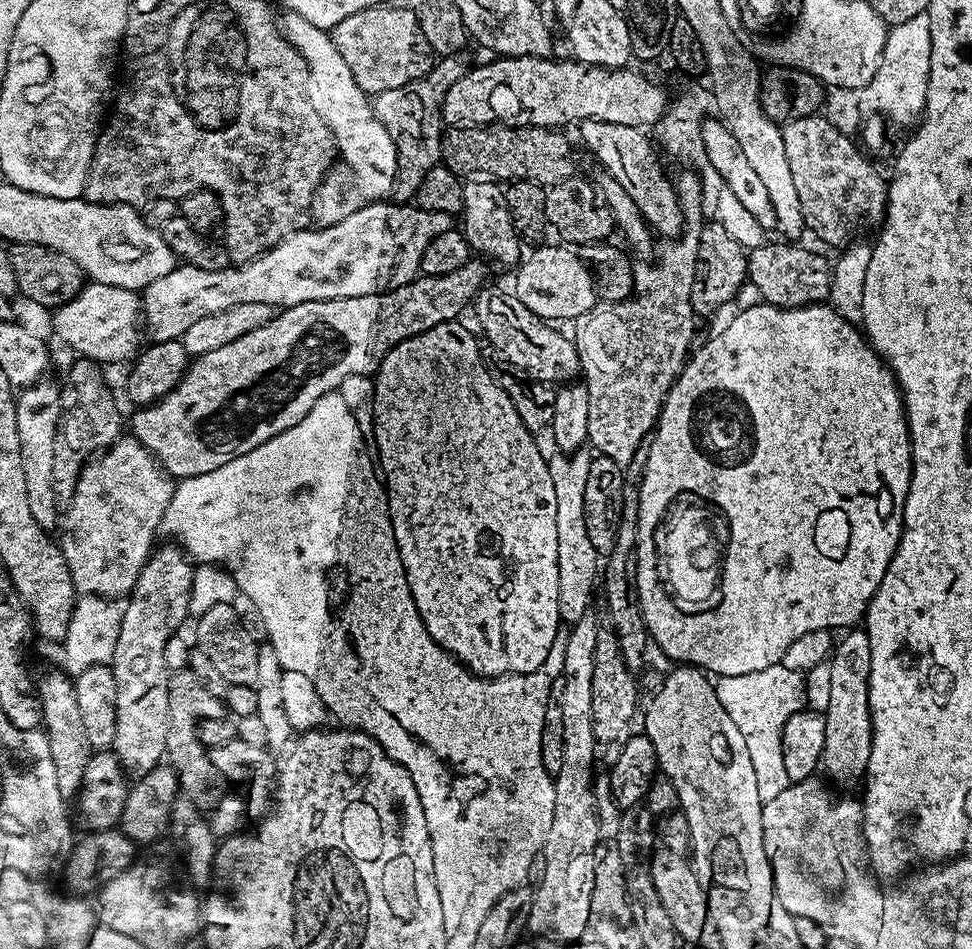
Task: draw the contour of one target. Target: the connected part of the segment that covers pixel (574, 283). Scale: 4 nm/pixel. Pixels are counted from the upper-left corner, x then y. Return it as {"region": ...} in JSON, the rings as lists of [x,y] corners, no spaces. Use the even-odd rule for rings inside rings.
{"region":[[[552,244],[549,248],[540,248],[521,259],[516,272],[514,295],[520,299],[522,306],[535,316],[549,322],[568,320],[574,322],[586,314],[598,303],[594,273],[571,247]]]}

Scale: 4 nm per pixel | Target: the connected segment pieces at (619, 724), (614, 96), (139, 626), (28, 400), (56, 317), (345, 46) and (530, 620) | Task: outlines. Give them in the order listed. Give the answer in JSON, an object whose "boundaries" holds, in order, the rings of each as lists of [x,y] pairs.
{"boundaries":[[[[601,626],[598,630],[598,647],[594,650],[594,691],[590,702],[594,706],[594,738],[601,745],[608,744],[609,753],[615,754],[634,734],[632,719],[637,719],[636,680],[629,672],[618,646],[618,638],[611,627]]],[[[510,56],[507,58],[496,58],[493,59],[493,64],[484,64],[481,68],[465,71],[462,78],[458,78],[458,82],[454,82],[448,87],[447,92],[444,94],[444,103],[442,105],[442,120],[445,125],[453,128],[462,128],[465,126],[488,126],[497,119],[496,108],[492,105],[492,96],[496,96],[500,92],[500,88],[508,88],[508,96],[512,99],[512,105],[508,108],[507,119],[512,122],[519,122],[521,125],[530,128],[555,128],[559,129],[560,124],[572,124],[575,125],[577,122],[583,120],[601,120],[602,122],[608,123],[621,123],[623,126],[636,127],[643,130],[650,129],[653,126],[659,125],[660,120],[663,118],[665,112],[668,111],[670,105],[670,96],[667,96],[658,85],[652,80],[647,80],[640,72],[632,72],[633,70],[619,70],[610,68],[593,68],[587,64],[581,64],[575,59],[567,58],[568,60],[560,60],[555,64],[555,59],[552,58],[541,58],[539,56]]],[[[157,547],[142,565],[126,597],[128,605],[123,605],[114,632],[110,667],[116,687],[116,717],[111,751],[116,753],[117,762],[129,778],[146,775],[160,766],[168,751],[166,734],[170,710],[170,671],[164,653],[167,640],[175,637],[184,620],[189,619],[190,586],[194,571],[184,549],[171,547]]],[[[37,382],[31,387],[25,387],[16,398],[16,417],[18,418],[18,442],[20,443],[20,453],[22,454],[22,470],[26,473],[26,498],[30,498],[30,514],[34,514],[34,522],[38,522],[38,526],[45,530],[52,530],[55,524],[58,524],[58,516],[56,520],[56,492],[58,493],[58,485],[55,481],[54,474],[54,442],[56,434],[60,430],[60,384],[44,384],[45,382]]],[[[88,282],[68,304],[51,313],[52,328],[81,357],[101,365],[135,361],[141,351],[142,296],[139,291]]],[[[381,2],[374,8],[358,10],[349,17],[343,18],[334,26],[330,35],[334,46],[338,46],[338,54],[350,66],[350,74],[354,74],[354,82],[366,93],[384,92],[390,94],[396,88],[408,88],[409,86],[425,79],[434,63],[434,49],[426,40],[426,35],[418,26],[418,20],[405,6],[391,8],[387,2]]],[[[460,323],[439,324],[414,338],[403,340],[386,354],[374,373],[376,397],[372,436],[378,468],[388,497],[388,517],[392,520],[394,538],[400,548],[402,566],[410,594],[414,598],[414,606],[418,606],[418,614],[430,638],[434,638],[438,646],[445,648],[468,671],[478,676],[491,678],[537,672],[548,664],[548,655],[555,644],[557,647],[562,632],[558,612],[558,498],[554,498],[554,478],[550,478],[548,461],[538,454],[533,432],[524,425],[522,418],[518,418],[518,410],[514,410],[514,402],[510,402],[499,379],[488,373],[471,330]]]]}

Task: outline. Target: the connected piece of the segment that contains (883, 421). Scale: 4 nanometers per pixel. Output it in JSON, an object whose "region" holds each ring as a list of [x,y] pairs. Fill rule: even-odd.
{"region":[[[756,302],[753,308],[748,308],[745,312],[740,312],[709,344],[704,344],[700,349],[697,347],[691,353],[690,359],[685,363],[684,369],[672,383],[672,389],[668,391],[668,396],[664,400],[664,405],[660,411],[660,419],[647,441],[648,457],[646,458],[646,470],[640,479],[640,487],[635,493],[634,499],[638,506],[638,519],[636,520],[636,585],[638,586],[638,602],[642,610],[642,618],[648,627],[648,635],[651,643],[656,644],[669,656],[684,666],[695,666],[705,673],[713,674],[717,677],[737,676],[738,674],[754,674],[754,670],[766,670],[766,666],[774,666],[781,663],[786,654],[787,648],[795,639],[811,632],[827,632],[829,630],[848,630],[853,626],[859,625],[864,619],[864,613],[868,610],[868,603],[872,601],[872,595],[878,590],[882,578],[888,569],[888,563],[894,558],[896,547],[900,541],[900,535],[904,533],[904,503],[906,494],[910,490],[910,478],[912,477],[912,443],[908,433],[908,416],[904,413],[904,397],[900,394],[900,385],[896,382],[896,375],[892,369],[880,359],[876,349],[868,343],[865,333],[857,325],[842,318],[827,303],[810,304],[807,308],[776,308],[773,304]],[[724,392],[729,392],[732,396],[737,396],[744,403],[744,416],[748,419],[748,425],[744,432],[748,435],[748,440],[752,443],[752,449],[747,453],[748,464],[740,464],[740,468],[735,470],[724,469],[724,464],[720,468],[712,468],[712,460],[708,460],[708,452],[700,448],[700,443],[706,442],[710,438],[720,442],[724,436],[724,420],[716,416],[712,409],[712,404],[716,404],[723,398]]]}

